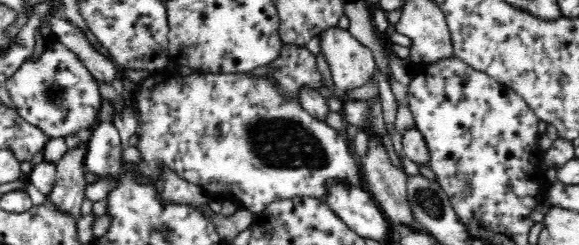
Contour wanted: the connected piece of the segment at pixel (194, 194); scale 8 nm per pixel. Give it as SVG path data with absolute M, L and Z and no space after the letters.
M164 167L161 176L165 180L164 191L160 194L164 205L188 203L198 207L208 204L209 197L203 193L200 186L182 179L170 167Z

